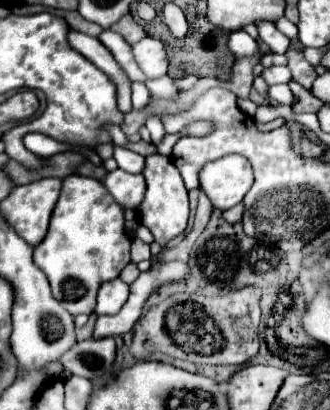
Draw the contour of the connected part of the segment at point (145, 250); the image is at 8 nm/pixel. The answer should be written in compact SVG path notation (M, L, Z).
M139 238L133 240L131 244L131 262L141 262L141 260L151 260L151 252L149 252L149 244L141 242Z

